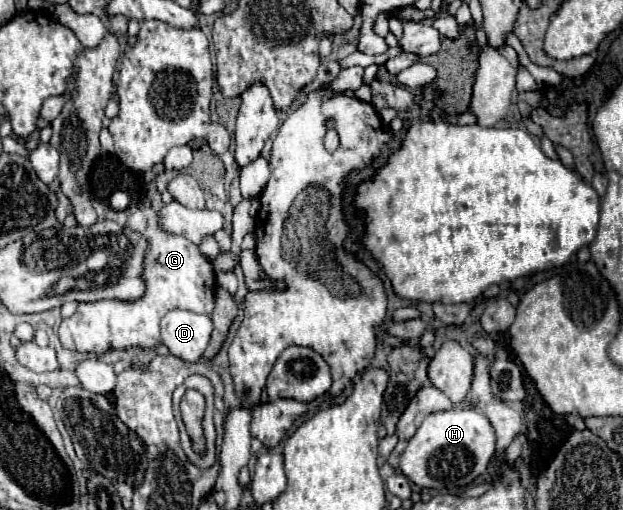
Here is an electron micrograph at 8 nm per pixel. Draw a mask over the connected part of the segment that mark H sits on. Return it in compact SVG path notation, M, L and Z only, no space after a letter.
M450 409L428 415L400 457L400 471L418 487L464 489L480 477L496 453L496 433L486 415L474 409Z

